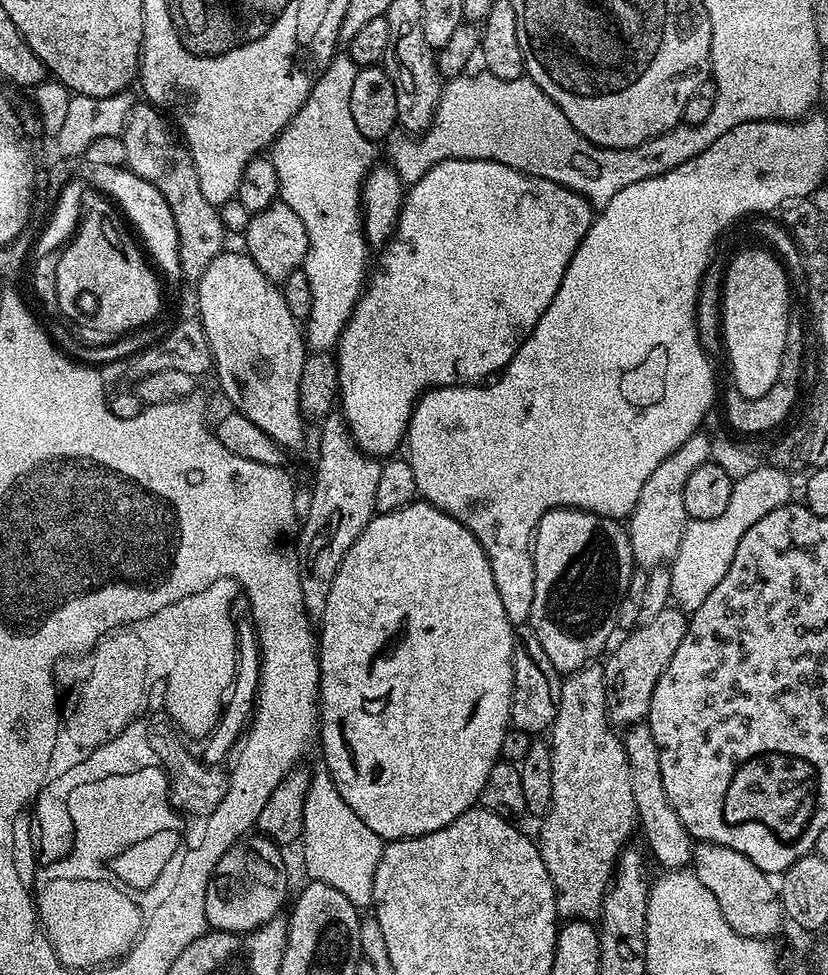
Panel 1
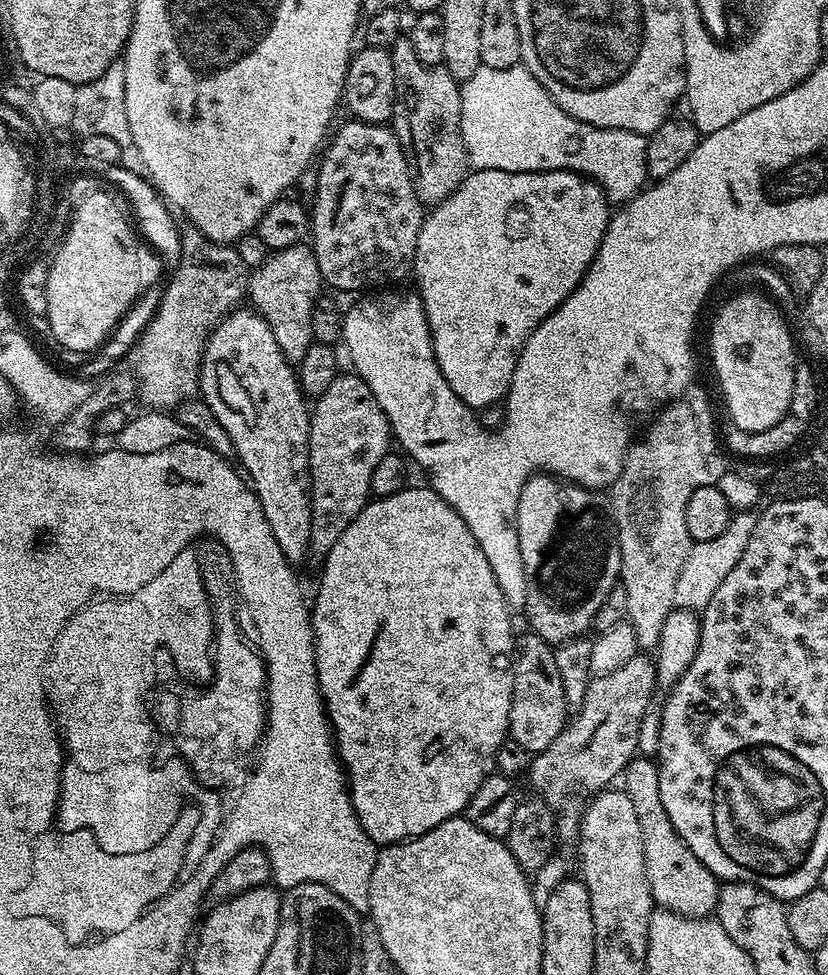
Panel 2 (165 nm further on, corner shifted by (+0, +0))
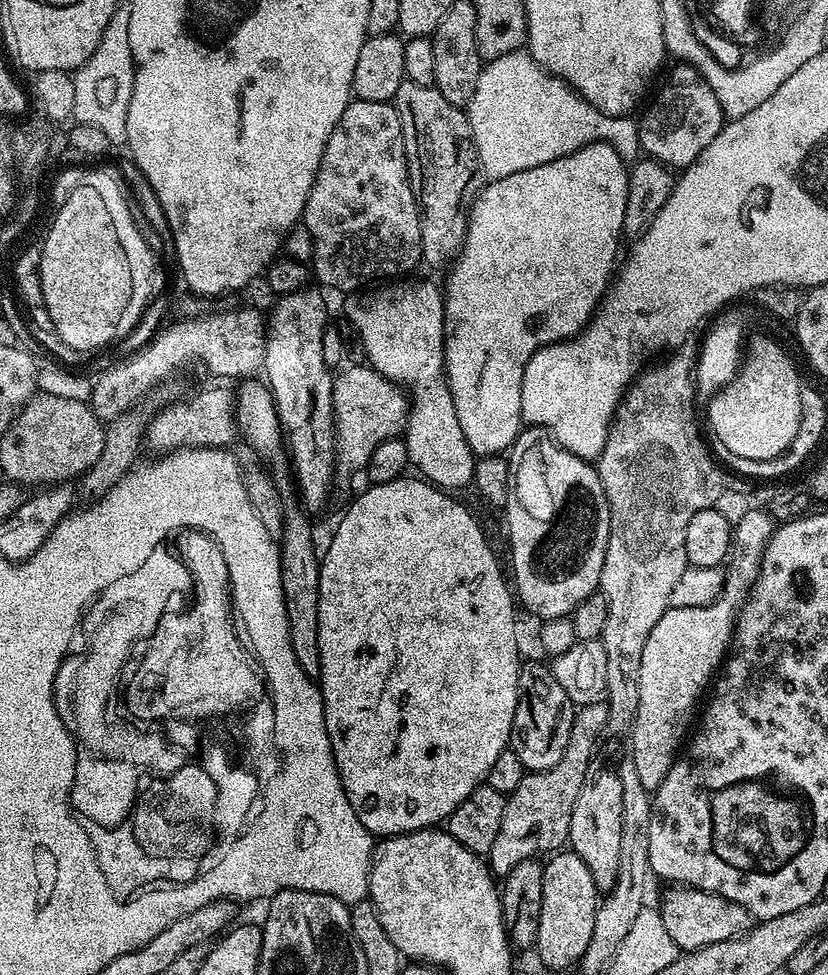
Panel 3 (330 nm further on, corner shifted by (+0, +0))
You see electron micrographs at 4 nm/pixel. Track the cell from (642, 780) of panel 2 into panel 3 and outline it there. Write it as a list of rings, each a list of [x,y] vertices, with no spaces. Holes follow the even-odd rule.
[[[672,886],[669,888],[672,889],[665,894],[664,901],[658,904],[658,911],[662,918],[662,926],[666,926],[666,934],[670,934],[670,938],[674,938],[680,952],[693,952],[702,946],[714,946],[718,942],[726,942],[735,936],[745,935],[748,929],[753,927],[754,920],[753,917],[748,915],[748,911],[718,894],[699,892],[697,888],[687,886]]]

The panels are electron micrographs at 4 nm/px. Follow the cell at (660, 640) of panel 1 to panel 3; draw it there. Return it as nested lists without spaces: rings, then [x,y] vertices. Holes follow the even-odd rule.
[[[595,702],[577,707],[570,730],[570,742],[566,742],[566,750],[562,750],[558,766],[550,766],[550,770],[541,772],[528,772],[517,790],[509,793],[499,834],[486,854],[486,862],[493,875],[504,878],[520,862],[559,851],[567,843],[574,804],[584,779],[593,767],[592,755],[596,752],[600,731],[603,733],[607,726],[607,703]]]

